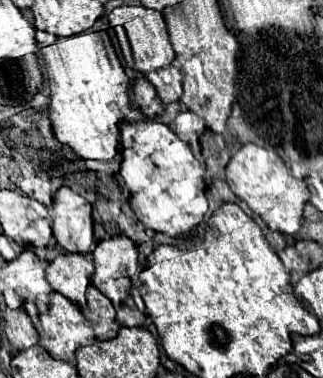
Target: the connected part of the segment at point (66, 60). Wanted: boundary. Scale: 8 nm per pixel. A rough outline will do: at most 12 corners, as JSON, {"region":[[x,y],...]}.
{"region":[[107,31],[43,47],[55,137],[111,161],[129,107]]}

